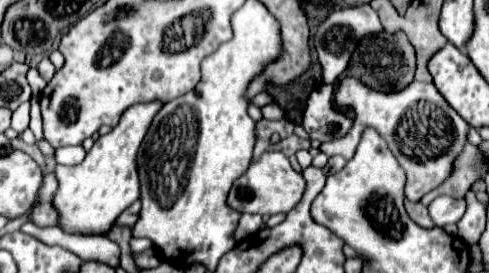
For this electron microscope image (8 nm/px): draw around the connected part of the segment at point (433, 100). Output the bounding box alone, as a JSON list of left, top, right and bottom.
[321,76,469,202]

